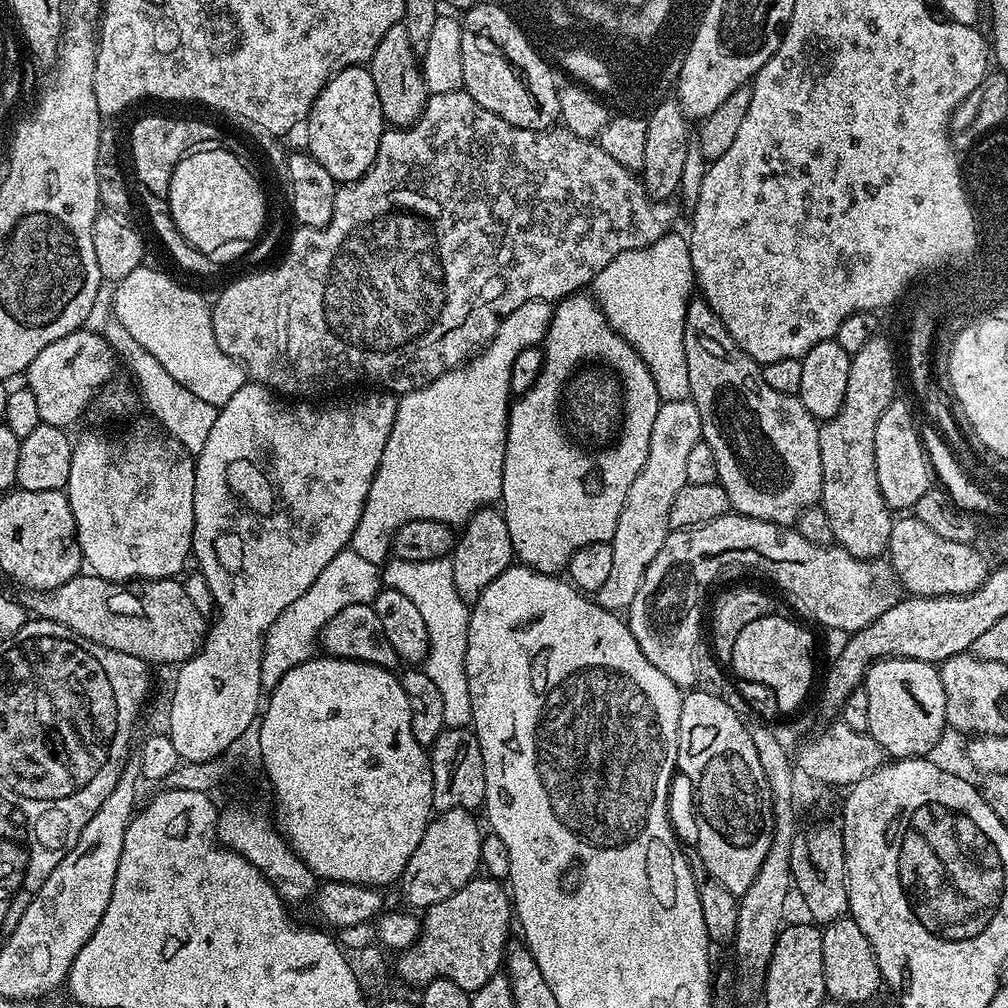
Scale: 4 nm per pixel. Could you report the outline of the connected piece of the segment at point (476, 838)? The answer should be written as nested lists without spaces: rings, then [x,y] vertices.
[[[455,808],[439,813],[429,820],[422,834],[422,842],[418,842],[418,850],[410,854],[404,867],[402,885],[404,884],[404,900],[409,909],[427,910],[438,902],[445,901],[462,886],[471,881],[481,867],[481,842],[483,831],[469,809]]]

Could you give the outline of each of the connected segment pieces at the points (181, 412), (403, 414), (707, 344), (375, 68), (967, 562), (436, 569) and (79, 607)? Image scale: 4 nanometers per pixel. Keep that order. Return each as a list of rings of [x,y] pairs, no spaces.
[[[112,322],[108,329],[103,329],[102,335],[121,357],[124,355],[128,359],[143,407],[145,404],[152,411],[151,419],[159,424],[169,436],[174,437],[187,452],[199,454],[202,446],[206,446],[206,438],[214,427],[214,418],[218,411],[217,405],[202,402],[202,398],[190,394],[190,390],[186,390],[186,386],[174,382],[174,378],[170,378],[170,374],[166,374],[166,370],[162,370],[162,362],[158,362],[158,358],[154,358],[154,354],[150,354],[145,348],[138,346],[138,342],[134,342],[134,338],[120,323]]]
[[[531,300],[506,316],[494,338],[479,354],[448,371],[434,382],[416,391],[405,392],[396,405],[394,428],[384,447],[379,468],[371,480],[370,492],[363,506],[362,518],[355,527],[350,550],[367,561],[381,565],[389,555],[396,531],[406,522],[438,521],[460,526],[480,508],[495,505],[502,494],[502,470],[505,466],[505,438],[508,429],[508,409],[511,408],[510,370],[514,358],[527,348],[543,341],[552,321],[554,308],[547,300]]]
[[[693,298],[686,310],[684,327],[686,370],[690,370],[690,399],[698,406],[702,422],[700,435],[718,458],[718,482],[726,490],[732,512],[781,526],[795,525],[807,508],[820,504],[822,494],[822,454],[818,450],[820,424],[802,406],[799,396],[778,394],[766,383],[764,370],[730,338],[722,318],[710,310],[702,298]]]
[[[402,22],[390,26],[382,42],[378,42],[378,50],[374,50],[370,61],[370,71],[374,78],[374,90],[378,90],[378,102],[382,102],[385,121],[397,128],[407,128],[409,124],[416,123],[428,105],[430,93],[424,84],[421,57],[416,55],[414,46],[410,46],[410,37]]]
[[[904,514],[901,518],[893,519],[890,538],[888,539],[887,559],[896,572],[901,585],[914,596],[961,596],[967,592],[978,590],[990,571],[990,564],[984,561],[982,553],[972,544],[950,542],[942,538],[942,534],[934,534],[926,522],[916,519],[915,515]]]
[[[393,559],[392,564],[384,564],[382,580],[387,587],[396,588],[422,613],[422,622],[426,622],[428,635],[428,653],[422,665],[422,671],[428,675],[430,683],[436,687],[440,695],[440,712],[444,715],[444,724],[450,728],[467,728],[472,723],[472,703],[470,702],[470,686],[466,678],[466,646],[468,645],[469,605],[458,594],[458,586],[454,586],[454,570],[451,559],[427,560],[426,562],[406,562]]]
[[[81,574],[70,578],[57,588],[20,588],[18,592],[20,605],[25,613],[37,620],[58,622],[74,634],[86,638],[90,642],[98,642],[98,646],[106,646],[110,650],[118,650],[122,654],[130,654],[134,658],[152,666],[156,664],[172,664],[179,666],[200,649],[206,635],[206,617],[190,602],[179,579],[167,580],[103,580],[100,576]]]

